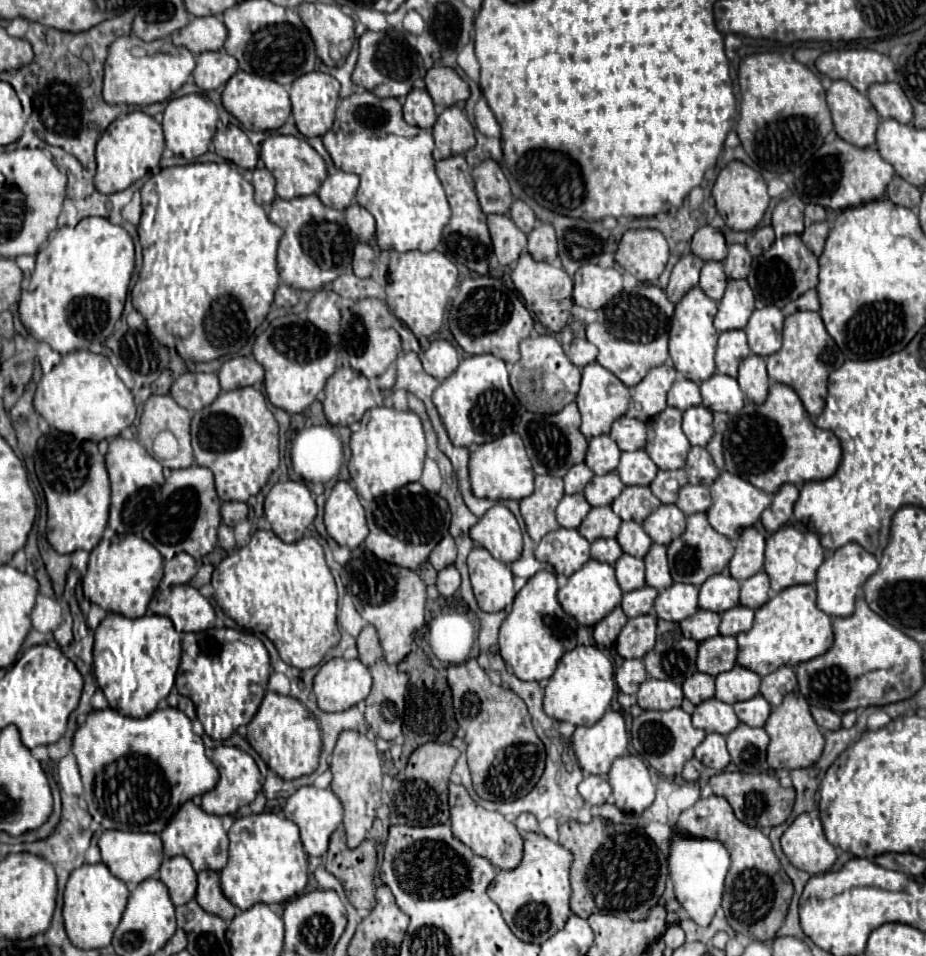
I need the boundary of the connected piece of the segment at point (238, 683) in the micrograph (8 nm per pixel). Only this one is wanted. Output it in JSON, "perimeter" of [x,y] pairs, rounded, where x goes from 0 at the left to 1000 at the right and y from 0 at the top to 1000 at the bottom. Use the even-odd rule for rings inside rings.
{"perimeter":[[[226,657],[213,663],[200,663],[198,686],[189,707],[189,720],[193,722],[193,726],[204,728],[208,732],[213,751],[219,757],[221,768],[228,770],[230,774],[245,774],[258,759],[267,759],[275,745],[280,743],[282,732],[288,724],[290,705],[293,705],[290,682],[275,663],[252,657]]]}

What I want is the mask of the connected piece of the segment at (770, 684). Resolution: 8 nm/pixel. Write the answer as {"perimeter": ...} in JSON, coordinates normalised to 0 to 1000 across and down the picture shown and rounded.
{"perimeter":[[[843,697],[822,711],[822,726],[833,738],[841,738],[846,728],[861,718],[861,707],[854,697]]]}

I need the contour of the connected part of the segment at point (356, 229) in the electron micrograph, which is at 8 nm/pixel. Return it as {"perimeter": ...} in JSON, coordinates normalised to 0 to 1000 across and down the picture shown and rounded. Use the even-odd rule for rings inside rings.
{"perimeter":[[[379,213],[373,220],[373,230],[375,230],[375,236],[377,236],[377,241],[386,253],[398,253],[403,249],[405,228],[392,215]]]}

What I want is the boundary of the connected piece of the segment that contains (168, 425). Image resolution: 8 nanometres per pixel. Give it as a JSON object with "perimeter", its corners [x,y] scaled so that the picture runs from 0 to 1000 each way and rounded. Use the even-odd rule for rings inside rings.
{"perimeter":[[[163,412],[154,425],[148,460],[163,473],[170,452],[185,450],[193,460],[193,475],[187,481],[176,481],[176,487],[202,490],[208,485],[204,444],[206,444],[206,433],[200,427],[195,427],[185,414]]]}

